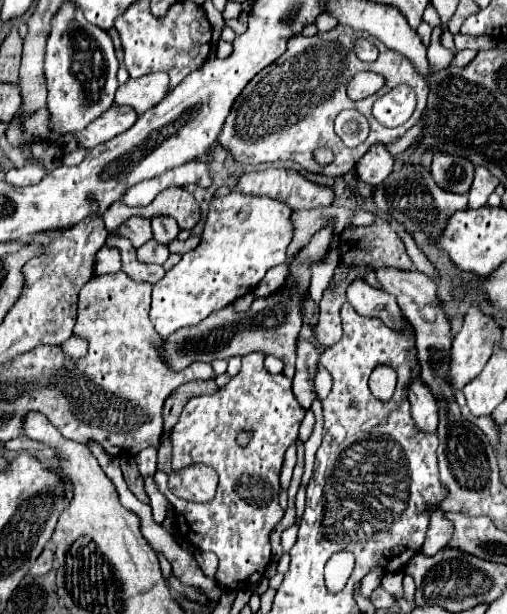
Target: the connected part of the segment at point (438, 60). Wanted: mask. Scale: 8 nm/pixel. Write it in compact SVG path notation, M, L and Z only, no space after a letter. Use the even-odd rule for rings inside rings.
M435 28L433 36L431 36L431 46L427 50L427 60L429 60L429 72L437 72L443 70L451 64L451 52L444 46L441 46L440 35L442 30Z

